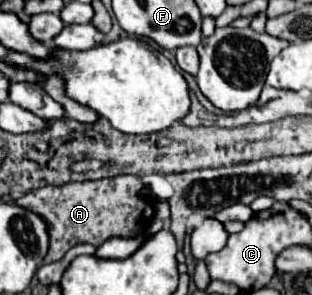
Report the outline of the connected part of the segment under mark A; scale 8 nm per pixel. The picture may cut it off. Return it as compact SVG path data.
M116 175L86 183L72 181L66 185L46 185L42 189L30 191L22 199L18 199L18 205L40 215L46 221L50 247L44 263L52 263L62 259L70 247L80 243L100 247L112 237L142 235L154 217L154 201L138 193L142 187L144 183L134 175Z

